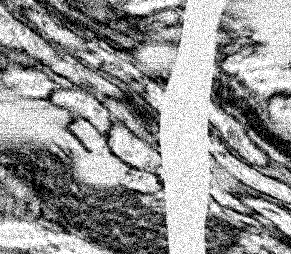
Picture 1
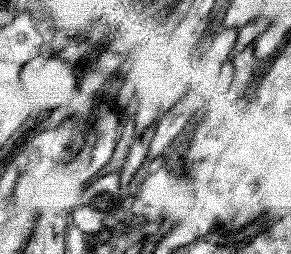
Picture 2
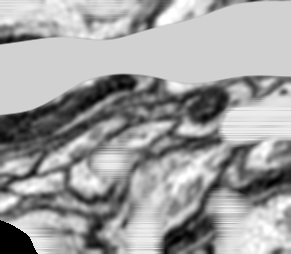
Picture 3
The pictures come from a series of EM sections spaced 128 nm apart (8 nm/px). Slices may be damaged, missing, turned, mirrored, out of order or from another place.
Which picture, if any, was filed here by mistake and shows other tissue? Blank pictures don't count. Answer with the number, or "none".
none

